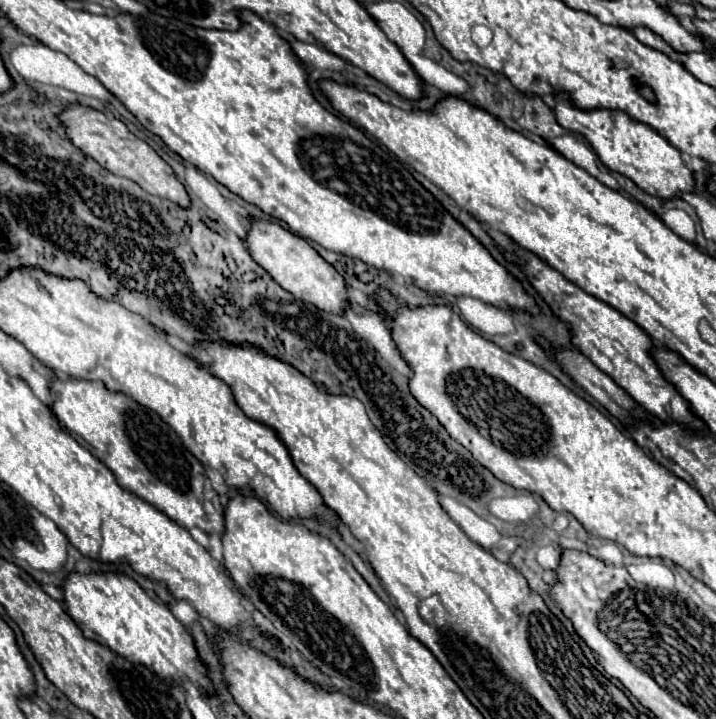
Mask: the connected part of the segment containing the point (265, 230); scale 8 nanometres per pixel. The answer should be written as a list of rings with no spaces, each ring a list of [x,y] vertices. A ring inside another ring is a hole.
[[[252,219],[250,229],[244,237],[244,245],[250,251],[252,259],[262,265],[270,277],[296,299],[306,303],[314,303],[322,311],[342,313],[346,307],[346,287],[340,273],[334,271],[308,243],[306,239],[290,233],[288,229],[280,227],[278,223],[266,219]]]

